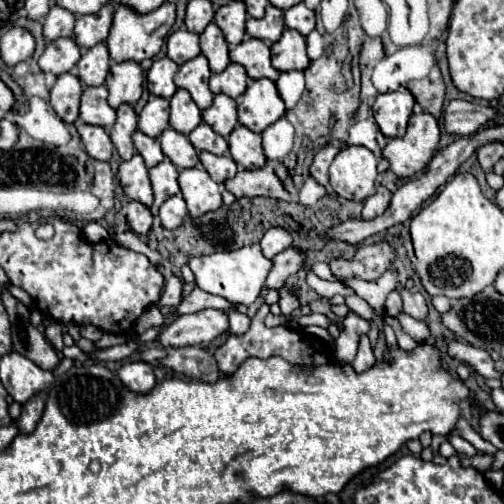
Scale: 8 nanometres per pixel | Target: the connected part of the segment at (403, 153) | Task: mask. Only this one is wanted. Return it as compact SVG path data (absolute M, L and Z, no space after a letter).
M426 112L412 114L406 134L388 140L382 154L398 178L410 178L426 168L430 158L436 154L438 142L440 126L436 118Z

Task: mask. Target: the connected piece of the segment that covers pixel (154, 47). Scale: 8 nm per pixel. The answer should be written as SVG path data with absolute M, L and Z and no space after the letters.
M164 2L160 8L146 12L146 14L138 14L130 6L120 4L116 8L110 36L106 40L106 46L110 50L110 58L116 62L124 62L124 60L142 62L144 58L156 56L160 52L164 40L166 40L166 34L174 26L174 20L176 20L176 4L172 4L172 2Z

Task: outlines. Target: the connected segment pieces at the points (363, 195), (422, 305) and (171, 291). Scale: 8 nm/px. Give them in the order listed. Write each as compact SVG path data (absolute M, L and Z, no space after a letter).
M346 146L330 164L330 186L340 198L362 202L376 192L376 158L364 146Z
M402 290L400 292L402 296L402 302L404 302L404 314L420 320L420 322L426 322L428 318L428 306L426 306L426 298L420 294L420 292L408 292L408 290Z
M176 276L171 277L165 282L164 293L156 303L158 308L163 306L176 307L182 301L182 280Z

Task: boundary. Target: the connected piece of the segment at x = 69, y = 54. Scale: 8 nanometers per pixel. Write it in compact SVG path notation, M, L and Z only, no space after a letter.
M58 38L56 42L50 42L40 56L38 64L44 72L52 72L56 76L70 72L76 62L80 60L80 46L76 46L74 38Z

